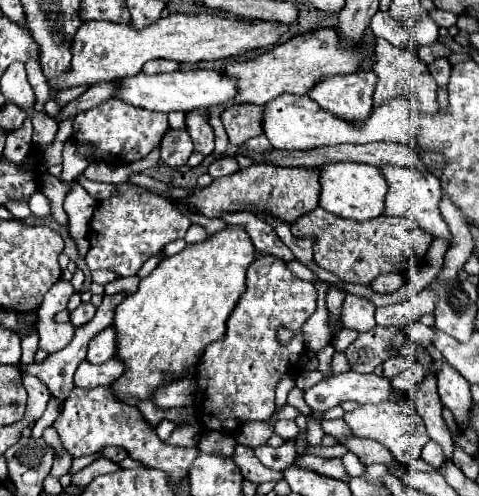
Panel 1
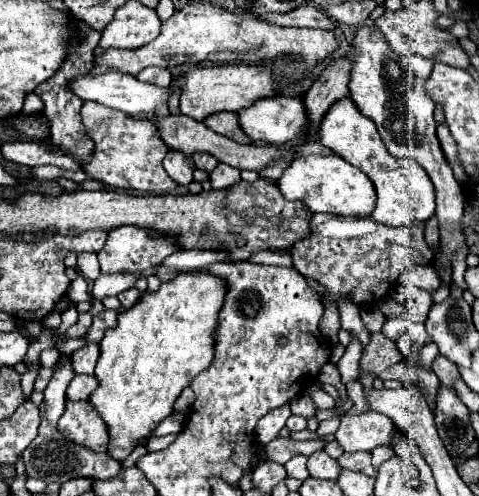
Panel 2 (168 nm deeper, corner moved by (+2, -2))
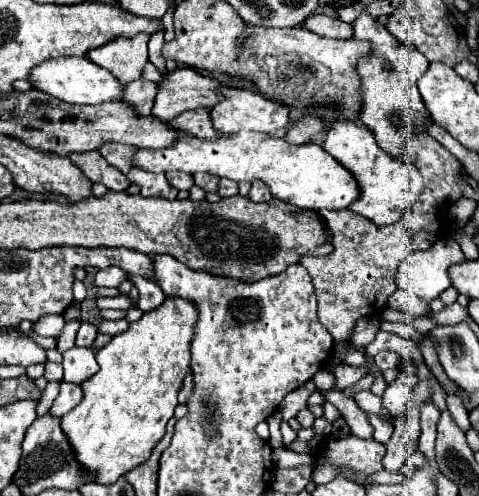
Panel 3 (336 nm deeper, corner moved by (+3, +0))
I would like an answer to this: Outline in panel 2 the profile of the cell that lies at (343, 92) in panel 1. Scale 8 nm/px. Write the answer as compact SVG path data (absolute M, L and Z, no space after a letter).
M349 96L339 98L339 102L331 104L319 126L319 140L321 144L329 146L337 156L345 158L371 178L377 190L377 208L371 218L379 224L407 226L413 220L427 222L435 216L435 188L427 172L417 162L391 156L377 134L375 122L363 116Z

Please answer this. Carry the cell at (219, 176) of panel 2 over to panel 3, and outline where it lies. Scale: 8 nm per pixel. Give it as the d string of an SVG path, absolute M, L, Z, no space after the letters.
M220 180L220 190L218 190L218 194L222 196L222 198L230 198L230 196L236 196L238 194L238 184L234 182L234 180Z

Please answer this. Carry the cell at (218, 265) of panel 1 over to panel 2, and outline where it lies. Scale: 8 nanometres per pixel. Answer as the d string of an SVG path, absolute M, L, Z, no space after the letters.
M207 270L181 272L181 274L177 274L175 278L171 278L171 280L167 280L167 282L161 282L161 286L159 286L157 292L151 292L151 294L145 292L145 294L139 298L139 302L137 302L135 306L123 310L123 312L117 316L117 326L111 328L111 330L107 330L107 334L103 336L103 340L101 340L101 344L99 344L99 346L101 346L101 356L99 356L99 362L97 362L97 368L95 368L95 378L99 380L99 388L91 394L91 402L99 408L99 414L101 414L101 418L105 420L105 424L107 424L107 428L109 428L109 432L111 432L111 442L109 442L107 454L111 454L115 460L123 462L123 460L133 452L135 442L137 442L139 438L147 438L147 436L151 434L151 430L153 430L161 420L165 420L165 418L173 412L173 402L177 400L177 396L181 394L181 390L187 388L187 386L191 384L191 380L193 380L201 370L205 370L205 368L211 364L213 354L215 354L215 340L213 340L213 338L215 338L215 330L217 330L217 324L219 324L219 314L217 314L217 312L223 308L223 298L225 298L225 294L227 294L227 282L223 282L219 276L207 274Z

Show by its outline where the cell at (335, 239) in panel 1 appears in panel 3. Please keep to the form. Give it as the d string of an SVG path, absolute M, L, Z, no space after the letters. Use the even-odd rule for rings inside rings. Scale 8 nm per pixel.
M426 134L426 138L414 136L414 140L408 140L402 158L422 174L428 186L424 187L419 201L414 203L408 212L404 212L396 224L376 226L374 222L350 210L320 210L320 218L324 220L326 228L332 230L334 252L324 258L312 258L312 256L300 258L300 264L308 270L316 288L318 318L336 342L350 342L352 330L360 318L374 316L384 310L388 296L396 290L398 264L410 252L426 250L442 238L438 236L442 228L443 233L449 228L441 225L442 220L437 220L437 209L441 205L442 208L446 208L448 204L454 204L456 200L462 198L462 186L460 186L462 164L430 134ZM418 140L426 144L416 146ZM418 148L420 152L424 150L424 156L420 154L420 158L418 158Z

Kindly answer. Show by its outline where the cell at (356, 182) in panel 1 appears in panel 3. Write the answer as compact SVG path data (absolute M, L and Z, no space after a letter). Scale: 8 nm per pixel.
M238 132L238 134L222 134L220 138L180 138L174 144L160 150L138 150L132 158L132 164L152 172L152 174L168 174L168 172L206 172L218 178L230 178L234 182L254 182L262 180L274 198L290 202L298 208L306 210L342 210L348 208L358 196L358 184L354 176L336 162L322 146L308 144L288 144L284 138L262 134L262 132Z

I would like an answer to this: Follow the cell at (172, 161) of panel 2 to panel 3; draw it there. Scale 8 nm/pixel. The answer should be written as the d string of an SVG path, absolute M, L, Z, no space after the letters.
M174 172L174 174L168 174L168 182L178 188L178 190L190 190L194 186L194 180L190 174L184 174L184 172Z

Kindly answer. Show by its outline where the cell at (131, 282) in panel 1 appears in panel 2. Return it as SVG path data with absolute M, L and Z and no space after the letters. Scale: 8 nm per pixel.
M129 288L129 290L121 292L117 298L119 298L123 308L131 308L131 304L135 304L139 300L139 296L141 296L141 292L137 288Z

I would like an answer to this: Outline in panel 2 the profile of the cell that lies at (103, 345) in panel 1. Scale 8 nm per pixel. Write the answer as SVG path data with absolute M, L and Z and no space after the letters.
M91 342L71 354L71 362L77 374L93 374L95 364L99 360L99 344Z

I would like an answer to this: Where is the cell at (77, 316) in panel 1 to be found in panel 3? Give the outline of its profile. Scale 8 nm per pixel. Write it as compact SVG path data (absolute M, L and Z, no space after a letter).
M82 322L80 324L80 330L78 330L78 336L76 336L76 346L86 346L86 348L92 348L94 346L94 340L96 340L96 326L94 324L88 324L88 322Z

